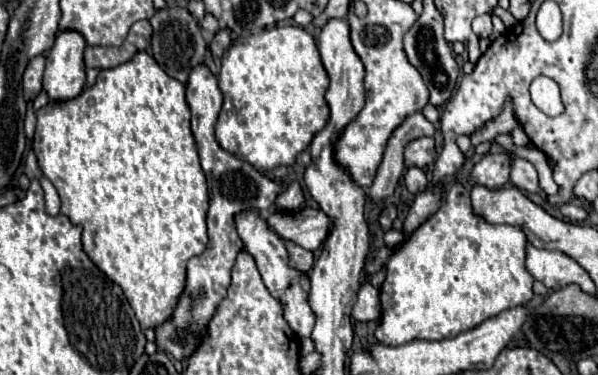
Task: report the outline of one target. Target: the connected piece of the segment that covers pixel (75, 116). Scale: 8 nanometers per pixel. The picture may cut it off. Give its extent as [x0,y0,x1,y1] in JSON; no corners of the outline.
[35,51,209,329]

